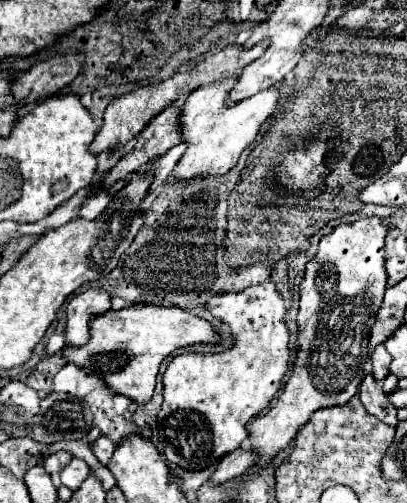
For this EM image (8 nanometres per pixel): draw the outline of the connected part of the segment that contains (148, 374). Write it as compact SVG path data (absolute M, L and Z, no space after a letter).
M142 304L108 310L92 318L88 344L66 346L62 350L62 358L66 362L78 364L88 374L100 376L114 394L122 394L132 402L144 404L152 398L162 360L182 346L200 342L218 342L218 334L208 320L196 318L182 308Z

